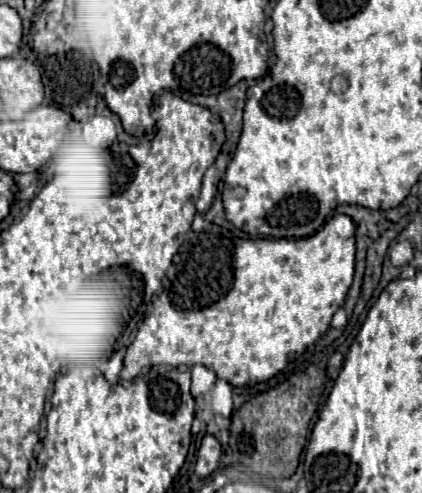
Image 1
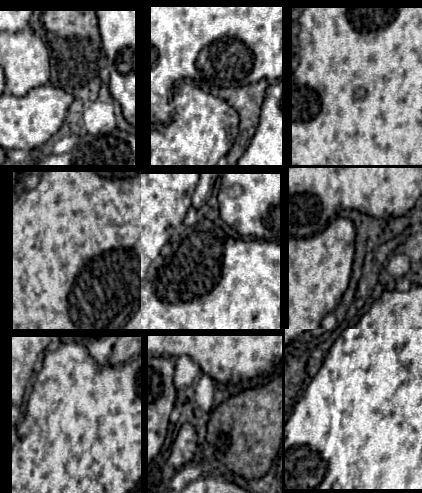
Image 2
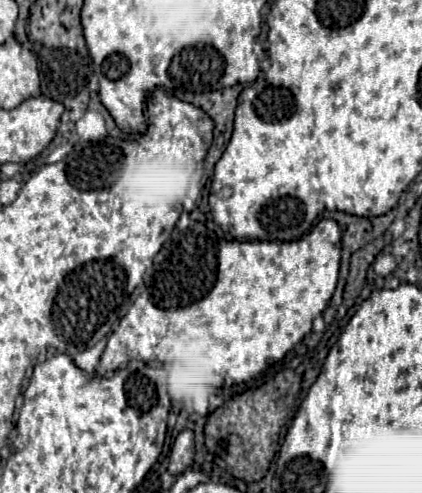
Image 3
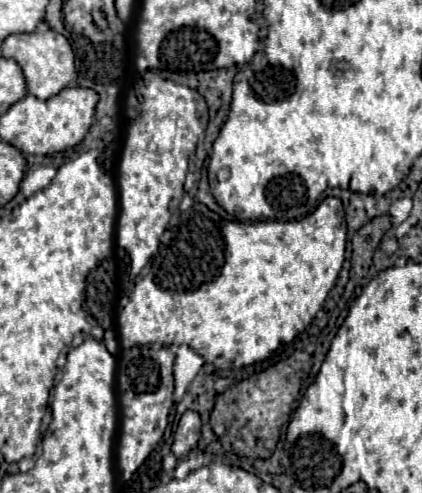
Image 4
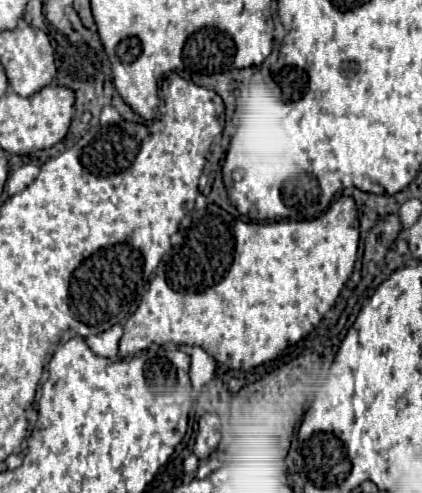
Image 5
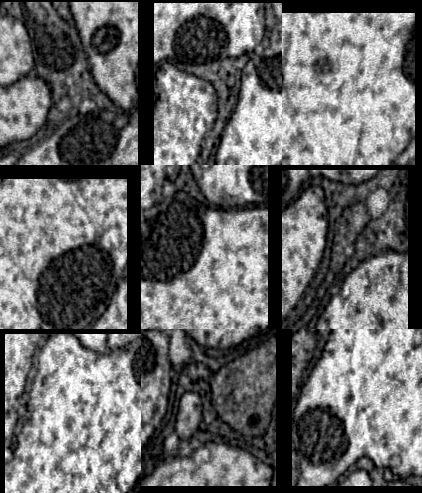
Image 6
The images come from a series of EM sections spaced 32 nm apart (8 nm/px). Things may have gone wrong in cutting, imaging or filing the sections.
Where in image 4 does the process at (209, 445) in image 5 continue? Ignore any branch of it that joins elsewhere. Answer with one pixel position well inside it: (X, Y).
(187, 436)

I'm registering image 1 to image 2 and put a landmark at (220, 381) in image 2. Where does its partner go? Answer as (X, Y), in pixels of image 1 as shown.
(237, 384)

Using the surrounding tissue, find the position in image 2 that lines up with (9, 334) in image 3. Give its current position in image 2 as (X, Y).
(24, 317)

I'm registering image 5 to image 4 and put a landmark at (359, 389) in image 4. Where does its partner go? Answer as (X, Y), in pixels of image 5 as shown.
(369, 390)

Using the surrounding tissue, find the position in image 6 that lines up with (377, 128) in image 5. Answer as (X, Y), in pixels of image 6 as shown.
(351, 125)

